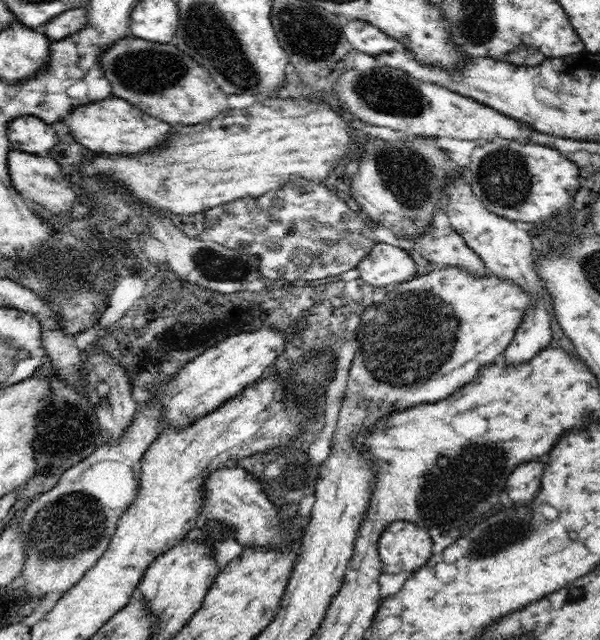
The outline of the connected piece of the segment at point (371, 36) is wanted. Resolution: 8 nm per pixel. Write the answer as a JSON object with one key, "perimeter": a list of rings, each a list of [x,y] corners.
{"perimeter":[[[353,19],[347,22],[345,34],[353,48],[370,55],[383,52],[383,50],[390,52],[397,46],[397,41],[393,37],[389,37],[382,30],[364,20]]]}

